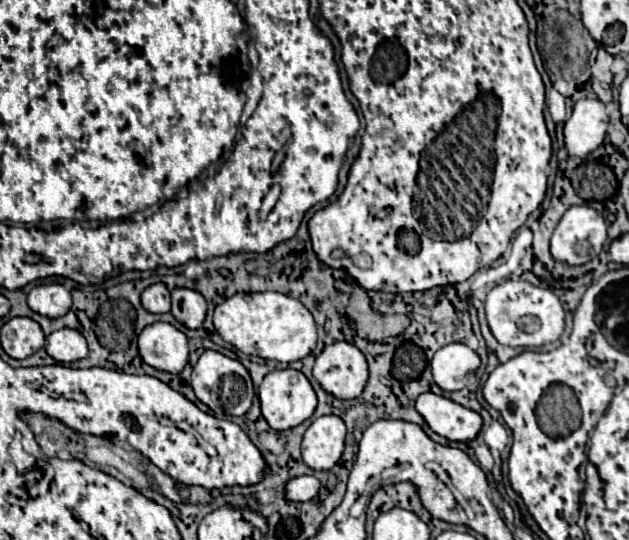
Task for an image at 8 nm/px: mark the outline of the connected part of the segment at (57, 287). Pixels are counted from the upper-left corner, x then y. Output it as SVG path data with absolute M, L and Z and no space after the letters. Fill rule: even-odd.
M39 284L27 294L29 306L47 318L59 318L71 308L71 294L63 284Z

